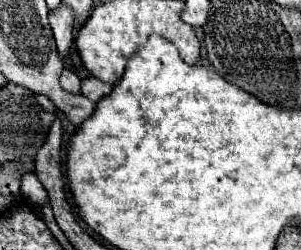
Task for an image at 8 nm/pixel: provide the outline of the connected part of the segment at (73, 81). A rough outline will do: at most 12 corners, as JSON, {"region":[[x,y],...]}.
{"region":[[65,69],[61,85],[65,91],[79,93],[81,79]]}

